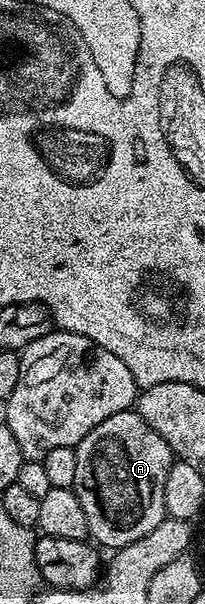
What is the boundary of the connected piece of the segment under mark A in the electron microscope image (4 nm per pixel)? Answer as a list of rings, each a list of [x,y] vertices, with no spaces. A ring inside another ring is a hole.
[[[129,411],[110,415],[106,423],[98,423],[98,427],[94,427],[94,431],[90,431],[90,435],[86,435],[86,439],[82,439],[80,444],[75,446],[75,451],[78,475],[74,492],[82,503],[82,511],[86,511],[88,532],[97,546],[105,545],[108,551],[121,549],[142,539],[142,535],[150,535],[150,531],[154,531],[154,527],[164,521],[164,488],[174,455],[166,439],[162,439],[158,431],[151,429],[139,413]]]

